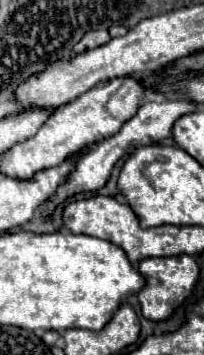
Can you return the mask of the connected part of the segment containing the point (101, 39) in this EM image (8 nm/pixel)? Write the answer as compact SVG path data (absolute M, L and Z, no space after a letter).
M95 29L95 31L89 31L85 33L85 37L81 37L81 41L73 47L73 53L83 53L87 49L95 49L99 45L105 45L109 41L109 33L103 31L103 29Z

